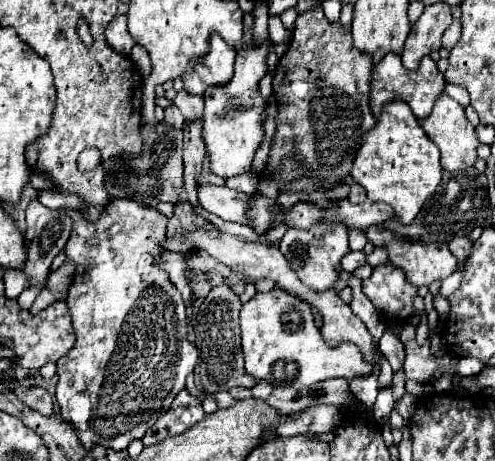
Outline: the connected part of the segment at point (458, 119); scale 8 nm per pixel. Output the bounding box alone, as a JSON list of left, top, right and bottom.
[419,93,477,171]

